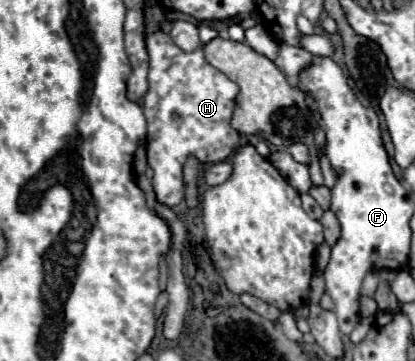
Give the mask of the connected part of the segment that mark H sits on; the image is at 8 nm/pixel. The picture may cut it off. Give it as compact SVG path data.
M153 32L147 36L147 52L149 52L149 74L147 74L147 80L149 80L149 90L143 98L143 110L145 110L145 118L147 118L147 160L149 160L149 166L153 168L155 176L153 176L153 190L155 190L155 196L157 196L157 202L165 204L165 206L175 206L183 200L183 162L187 160L187 156L200 156L200 162L215 164L215 162L221 162L225 160L239 144L239 132L231 126L231 116L233 116L233 108L235 108L235 96L239 94L239 86L235 82L231 82L223 72L219 72L217 68L213 68L205 56L203 56L203 50L195 50L195 52L183 52L173 40L169 34L165 32Z

